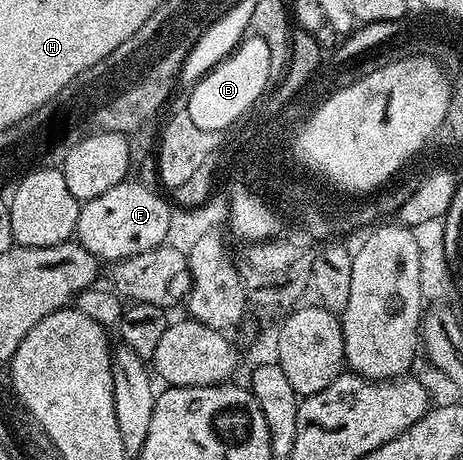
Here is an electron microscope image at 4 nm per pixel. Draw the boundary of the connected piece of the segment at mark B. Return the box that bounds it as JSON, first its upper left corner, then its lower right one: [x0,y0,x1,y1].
[186,36,268,131]

